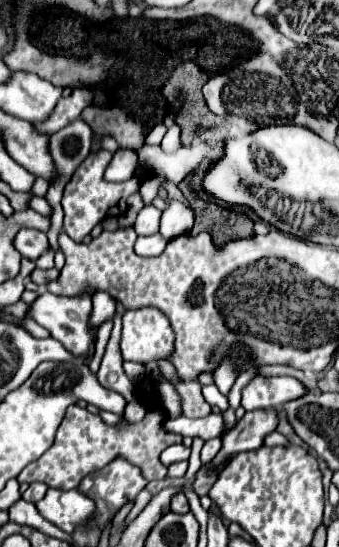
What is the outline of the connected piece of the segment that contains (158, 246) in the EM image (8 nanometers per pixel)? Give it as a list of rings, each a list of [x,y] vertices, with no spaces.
[[[153,234],[153,236],[139,236],[135,242],[135,252],[139,256],[157,256],[165,250],[167,240],[161,234]]]

